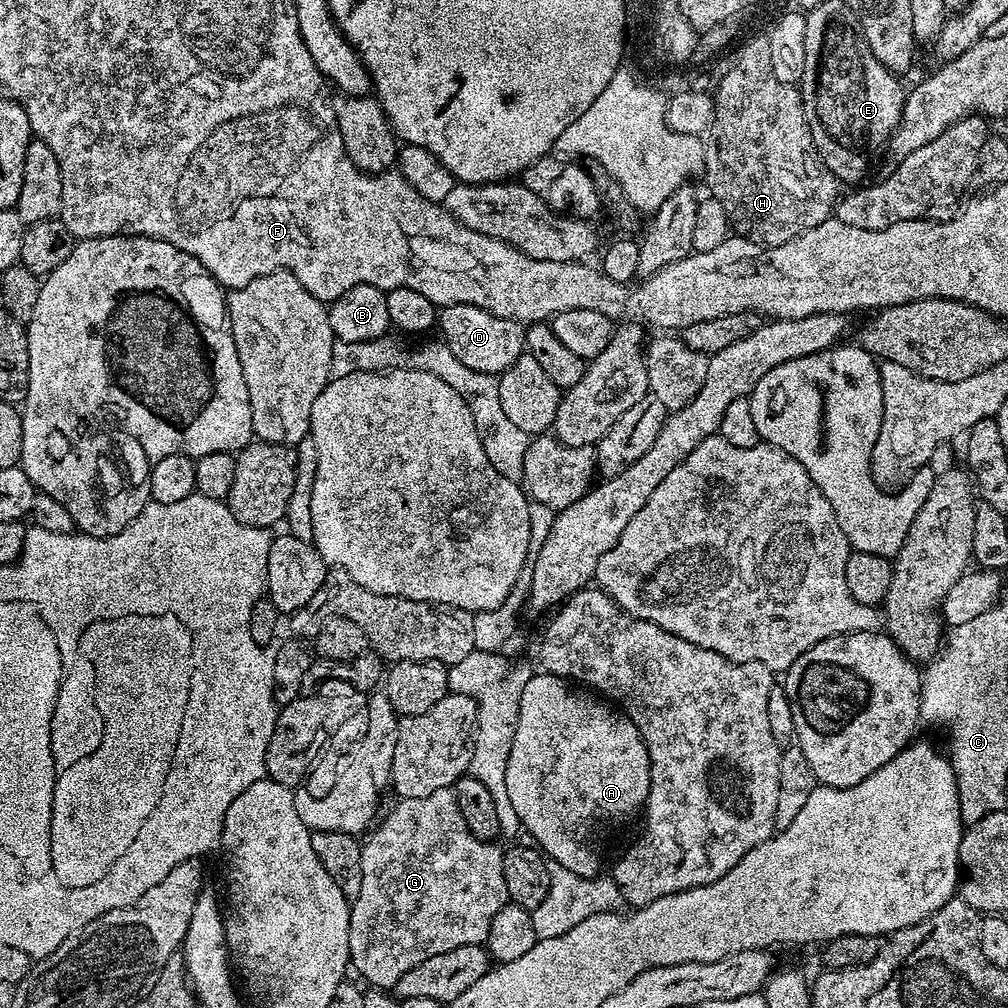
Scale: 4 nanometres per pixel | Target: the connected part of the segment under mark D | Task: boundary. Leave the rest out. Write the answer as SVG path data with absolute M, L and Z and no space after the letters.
M469 304L443 305L438 312L438 332L459 362L478 372L505 372L526 348L521 321L507 320Z

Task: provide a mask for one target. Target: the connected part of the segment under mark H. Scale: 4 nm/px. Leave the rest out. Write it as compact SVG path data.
M767 35L753 40L752 44L740 44L737 49L736 57L731 58L714 91L716 109L714 122L706 133L702 177L712 191L711 199L722 202L731 231L773 248L798 239L806 230L830 219L838 204L838 181L814 146L799 87L774 78Z

